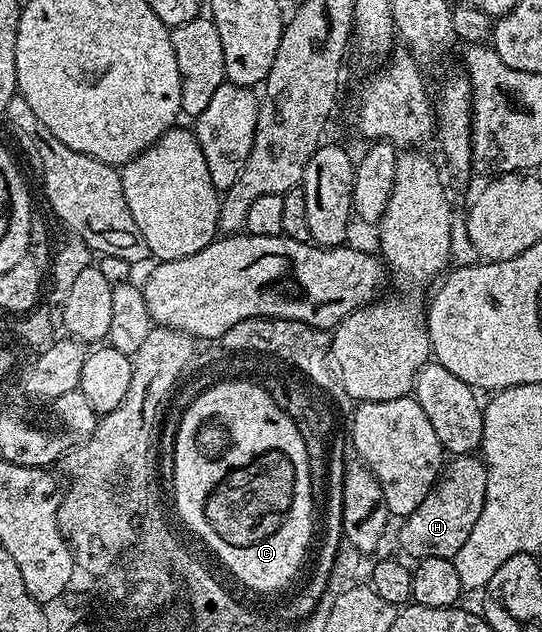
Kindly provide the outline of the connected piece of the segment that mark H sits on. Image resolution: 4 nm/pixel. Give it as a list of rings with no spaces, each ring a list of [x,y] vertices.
[[[454,456],[444,462],[443,468],[437,482],[427,491],[427,499],[411,511],[411,515],[404,518],[401,529],[401,549],[406,553],[406,558],[420,559],[423,557],[448,557],[452,558],[463,547],[463,542],[467,540],[467,535],[471,535],[471,527],[475,527],[475,519],[483,515],[483,503],[487,495],[487,471],[485,462],[480,456]]]

